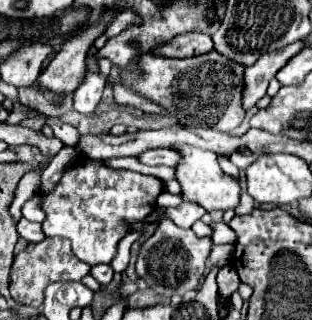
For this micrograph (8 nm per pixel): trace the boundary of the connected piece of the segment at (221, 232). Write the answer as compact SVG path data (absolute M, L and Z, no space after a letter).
M214 222L210 226L212 226L212 240L214 240L214 244L230 244L230 242L236 240L236 234L232 232L232 228L228 224L224 224L224 222L216 224Z

